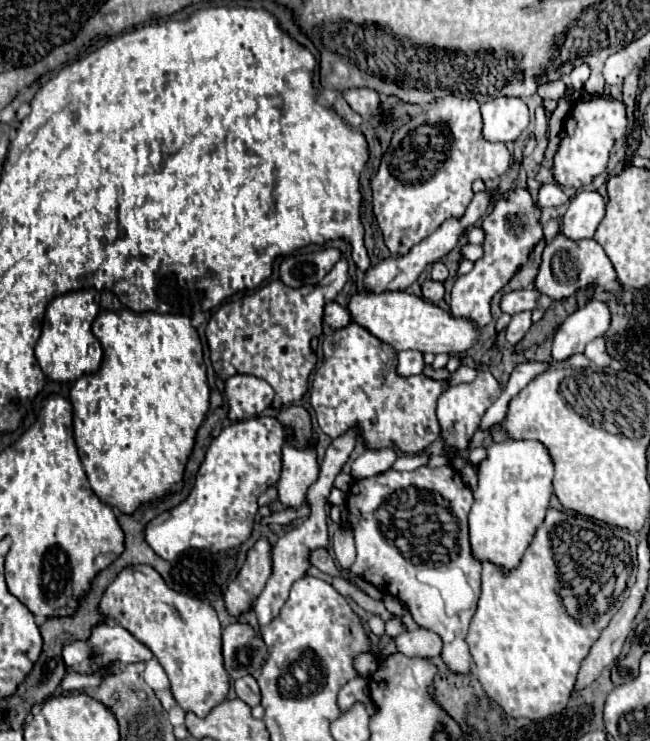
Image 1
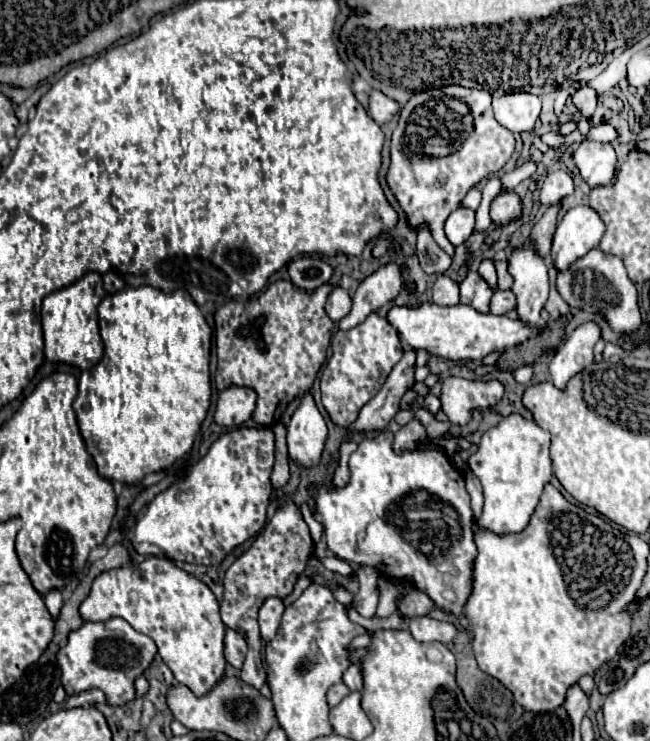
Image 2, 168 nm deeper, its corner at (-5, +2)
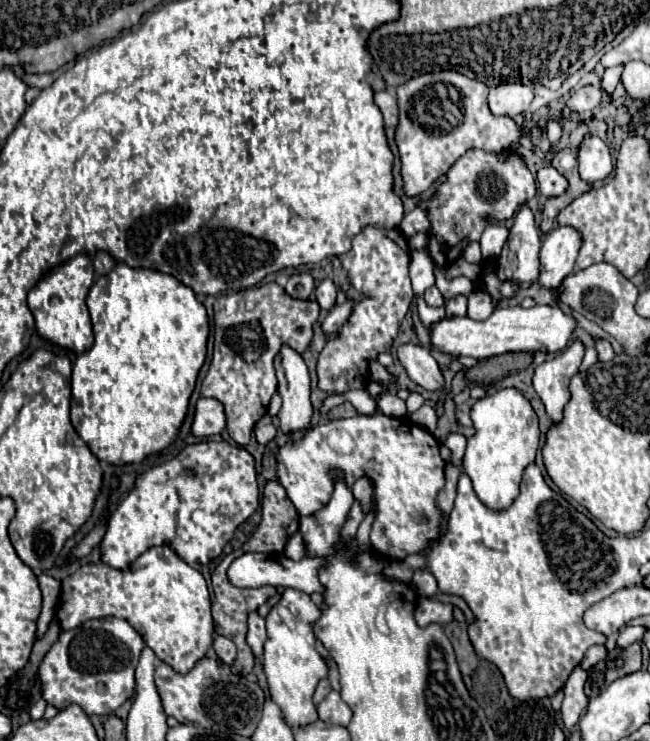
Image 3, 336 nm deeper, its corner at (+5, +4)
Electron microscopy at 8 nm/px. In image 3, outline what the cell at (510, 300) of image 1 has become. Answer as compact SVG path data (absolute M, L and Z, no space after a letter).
M473 292L469 294L469 318L473 320L485 320L491 316L491 312L495 310L495 302L487 292Z

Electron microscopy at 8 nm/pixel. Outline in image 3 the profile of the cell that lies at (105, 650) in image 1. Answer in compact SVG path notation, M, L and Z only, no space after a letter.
M121 618L87 620L73 630L61 632L59 640L51 646L51 650L45 654L39 666L43 698L59 710L67 708L69 704L79 704L89 716L91 714L111 714L135 692L135 668L139 664L143 646L145 646L143 638L135 632L135 628L127 620L121 620Z

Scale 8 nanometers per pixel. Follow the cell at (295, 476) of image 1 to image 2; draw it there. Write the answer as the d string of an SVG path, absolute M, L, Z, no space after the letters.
M305 392L301 396L299 408L293 412L287 426L289 456L301 466L315 466L321 458L327 438L327 424L321 416L313 394Z

